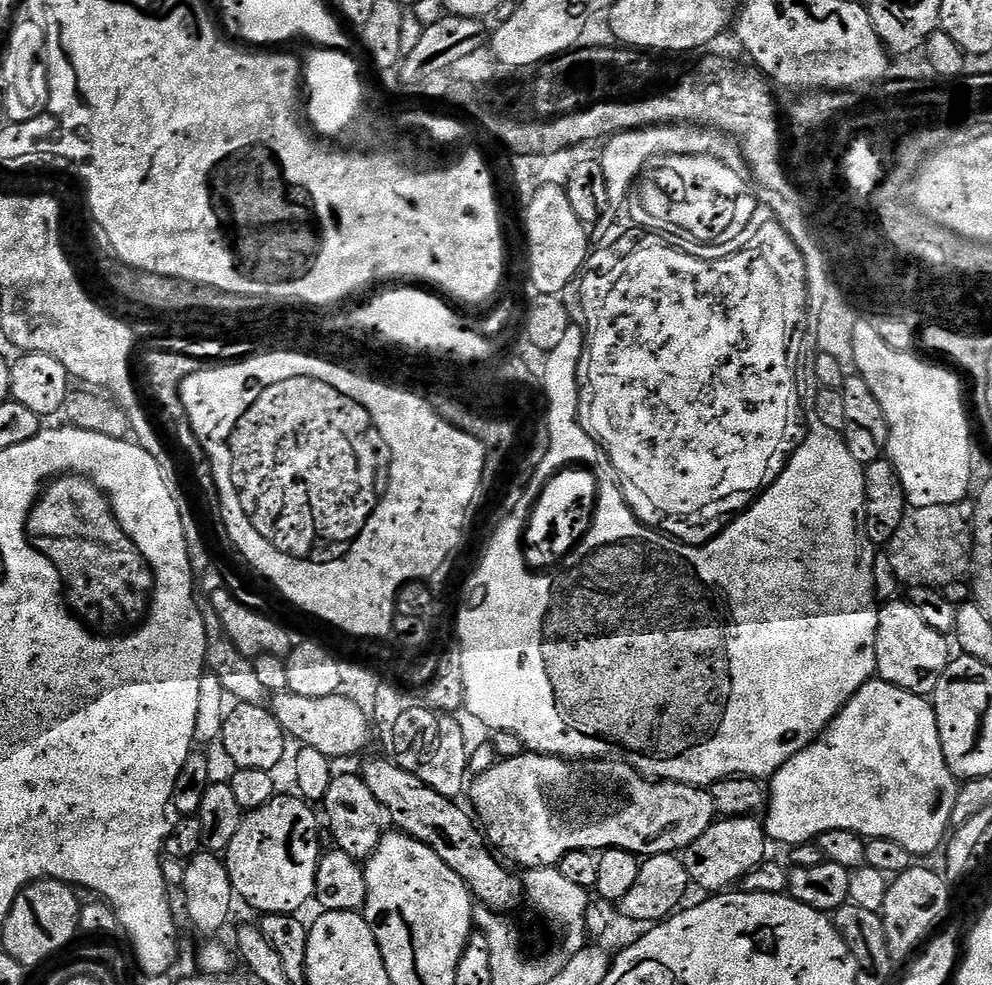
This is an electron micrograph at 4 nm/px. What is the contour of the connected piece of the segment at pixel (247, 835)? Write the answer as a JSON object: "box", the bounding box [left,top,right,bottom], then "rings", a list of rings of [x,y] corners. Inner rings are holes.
{"box":[222,796,322,914],"rings":[[[300,796],[274,797],[266,802],[266,806],[245,815],[242,826],[238,826],[238,834],[234,834],[234,842],[230,842],[227,852],[223,853],[222,859],[228,867],[233,893],[239,899],[241,896],[259,914],[296,914],[307,900],[311,901],[315,897],[318,866],[322,855],[322,824],[318,819],[317,809],[315,812],[312,808],[315,807]]]}

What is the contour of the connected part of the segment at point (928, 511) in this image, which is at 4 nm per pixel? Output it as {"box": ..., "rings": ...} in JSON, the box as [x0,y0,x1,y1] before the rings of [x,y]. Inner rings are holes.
{"box":[886,504,972,589],"rings":[[[958,504],[909,507],[907,514],[902,518],[902,526],[898,526],[898,534],[894,534],[894,538],[886,545],[890,566],[894,566],[894,574],[899,578],[901,585],[942,589],[947,583],[963,581],[969,575],[972,562],[972,522],[966,521],[958,508]]]}

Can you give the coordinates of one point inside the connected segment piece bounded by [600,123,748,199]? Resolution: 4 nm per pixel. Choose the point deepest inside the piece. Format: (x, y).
(622, 156)

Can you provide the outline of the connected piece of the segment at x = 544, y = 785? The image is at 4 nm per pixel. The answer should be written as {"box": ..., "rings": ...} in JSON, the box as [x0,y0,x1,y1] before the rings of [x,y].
{"box":[470,750,717,870],"rings":[[[528,750],[518,758],[500,760],[490,770],[486,770],[486,774],[475,777],[470,784],[470,796],[471,792],[472,804],[476,807],[477,812],[475,812],[475,815],[478,817],[479,823],[486,829],[486,836],[490,841],[491,847],[501,857],[509,856],[514,863],[521,864],[521,869],[524,870],[557,867],[560,860],[566,858],[566,854],[570,854],[570,850],[594,850],[595,852],[600,852],[606,848],[621,848],[641,858],[657,856],[663,852],[680,854],[693,844],[695,840],[702,838],[702,834],[717,819],[711,791],[694,784],[676,784],[672,780],[653,780],[647,776],[641,776],[637,768],[632,768],[629,764],[625,764],[624,761],[611,758],[606,760],[571,760],[563,756],[546,756],[543,752]]]}

